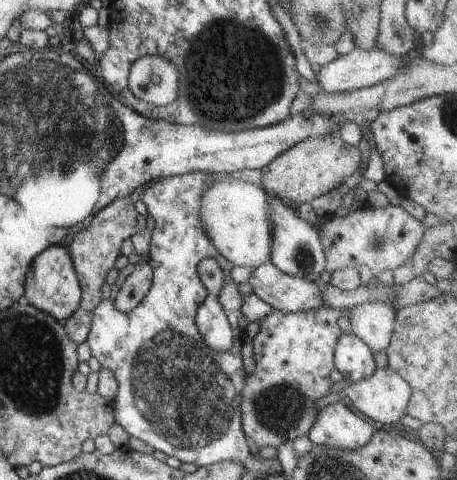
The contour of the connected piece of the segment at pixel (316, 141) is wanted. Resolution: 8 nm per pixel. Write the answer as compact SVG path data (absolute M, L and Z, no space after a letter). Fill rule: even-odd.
M337 132L315 138L307 137L287 147L271 162L260 168L262 175L260 186L267 195L281 199L295 208L348 182L351 174L359 171L359 164L361 153L357 146L350 146Z

